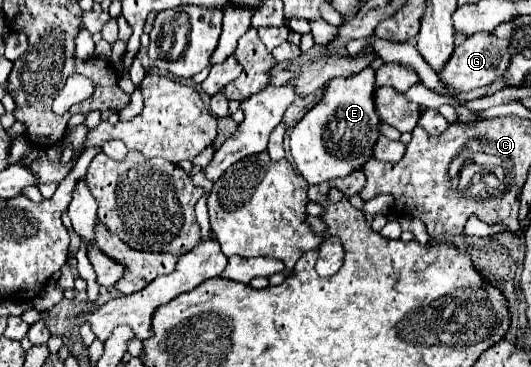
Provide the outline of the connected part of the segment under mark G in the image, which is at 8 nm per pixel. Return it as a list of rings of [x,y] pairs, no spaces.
[[[477,32],[471,38],[467,38],[465,42],[461,42],[459,46],[455,46],[451,62],[447,62],[447,66],[443,68],[443,74],[439,74],[439,78],[455,88],[457,92],[467,92],[479,86],[487,86],[493,80],[501,78],[503,72],[509,66],[509,42],[507,38],[497,38],[495,34],[487,34],[487,32]]]

